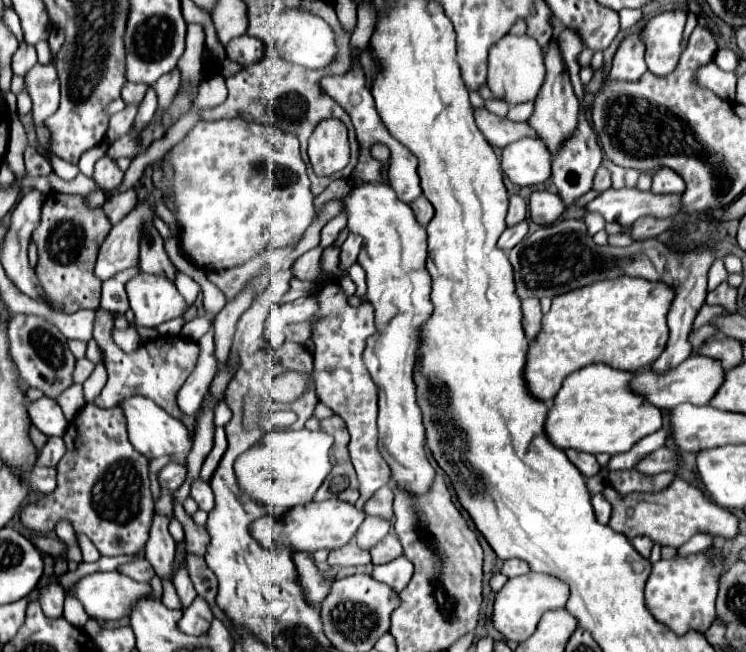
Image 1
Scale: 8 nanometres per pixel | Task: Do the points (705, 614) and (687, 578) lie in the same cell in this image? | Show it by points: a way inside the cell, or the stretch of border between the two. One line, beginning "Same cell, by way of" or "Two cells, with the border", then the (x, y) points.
Same cell, by way of (700, 596)

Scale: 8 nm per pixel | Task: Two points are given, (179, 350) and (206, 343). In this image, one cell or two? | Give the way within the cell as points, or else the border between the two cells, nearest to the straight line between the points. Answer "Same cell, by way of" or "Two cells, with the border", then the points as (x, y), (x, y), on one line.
Two cells, with the border (184, 415), (183, 411), (180, 411), (178, 407), (176, 393), (179, 393), (185, 380), (195, 369), (199, 357), (199, 345), (197, 342)

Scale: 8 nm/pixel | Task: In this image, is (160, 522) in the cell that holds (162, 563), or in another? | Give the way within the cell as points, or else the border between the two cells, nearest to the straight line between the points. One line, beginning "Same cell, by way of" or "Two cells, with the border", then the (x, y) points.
Same cell, by way of (166, 561), (154, 532)

